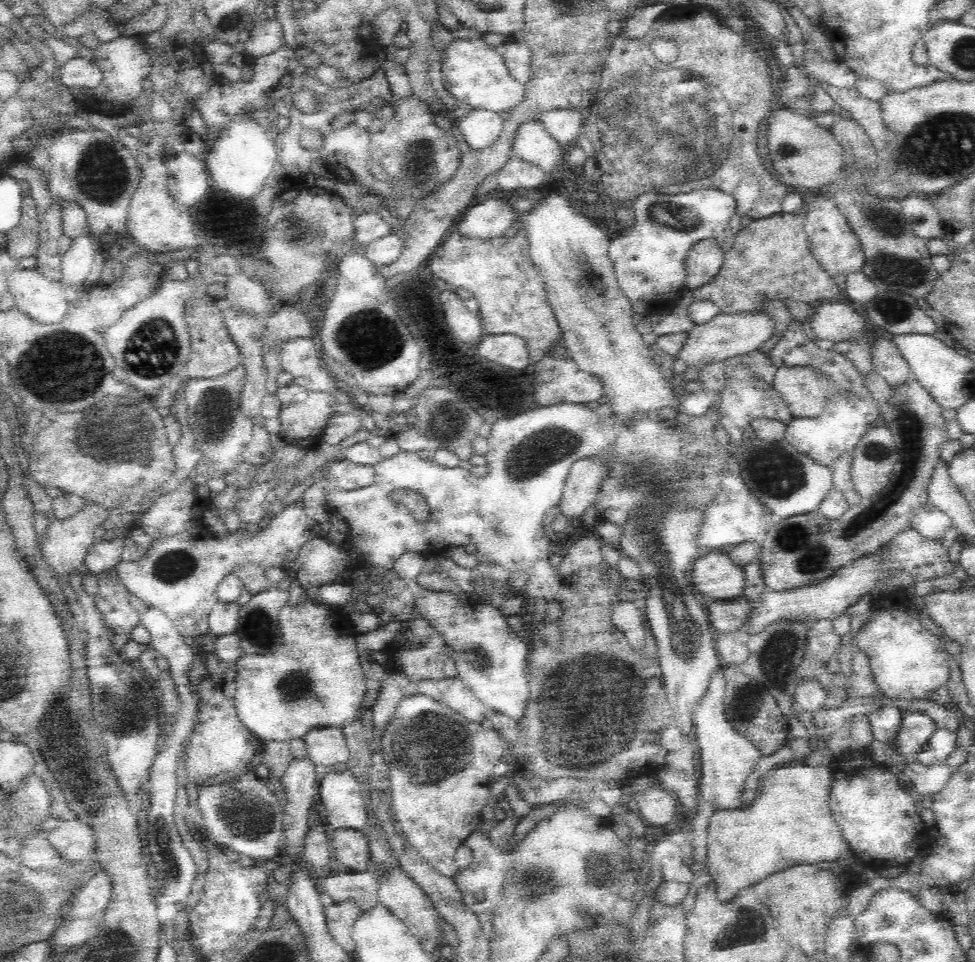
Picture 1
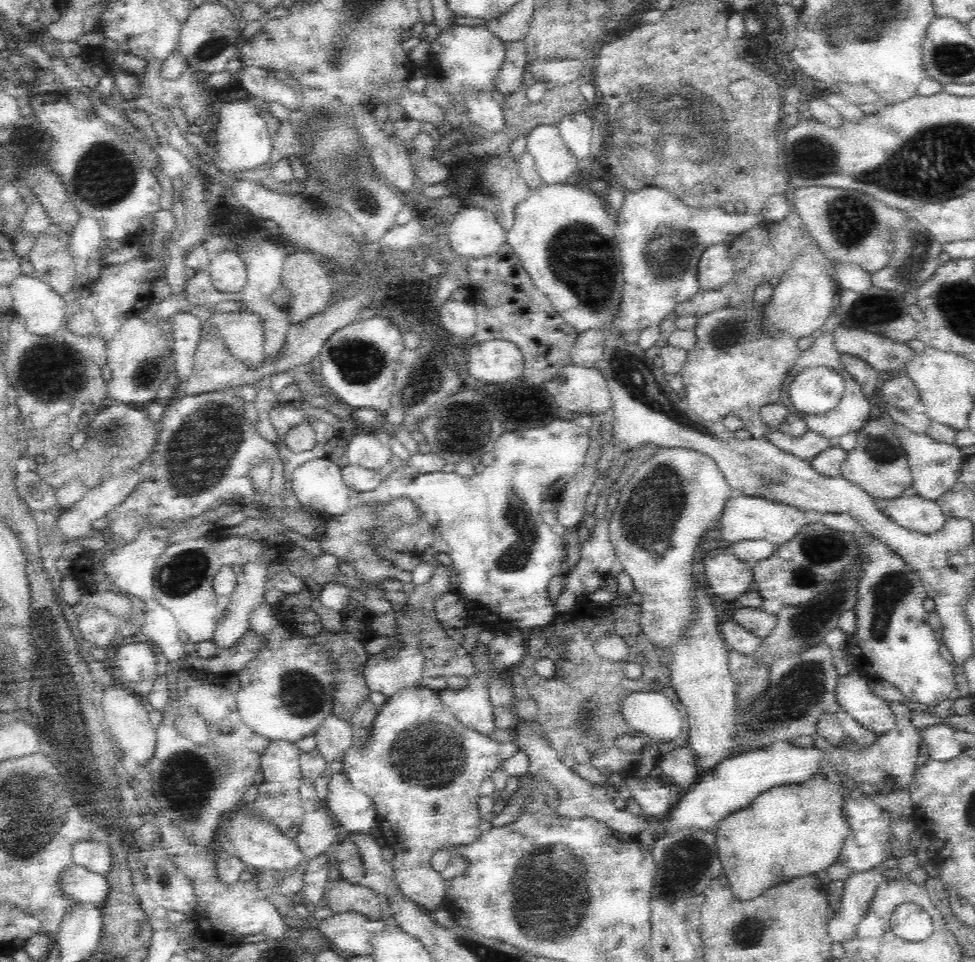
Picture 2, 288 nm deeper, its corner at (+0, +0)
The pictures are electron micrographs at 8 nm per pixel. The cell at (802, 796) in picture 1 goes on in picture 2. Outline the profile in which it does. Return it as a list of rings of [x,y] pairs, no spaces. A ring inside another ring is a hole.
[[[818,772],[806,782],[800,784],[784,784],[762,792],[750,806],[736,810],[722,818],[716,824],[716,846],[718,856],[722,858],[720,864],[726,872],[726,880],[730,884],[730,894],[736,900],[754,900],[768,888],[788,882],[790,878],[802,878],[804,874],[816,876],[820,870],[828,870],[832,864],[838,862],[842,844],[850,836],[850,824],[842,814],[844,798],[848,792],[838,788],[836,784],[828,782],[828,774]]]

